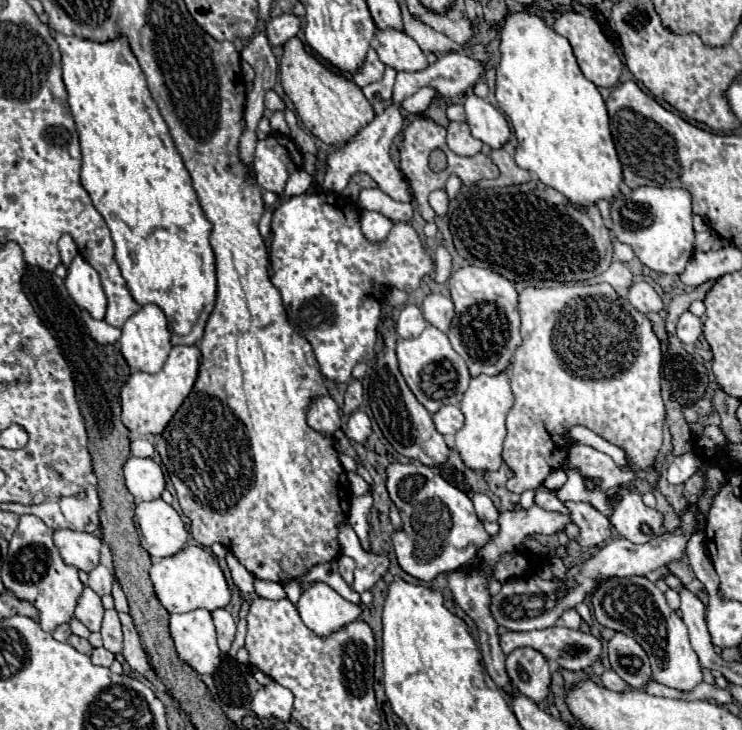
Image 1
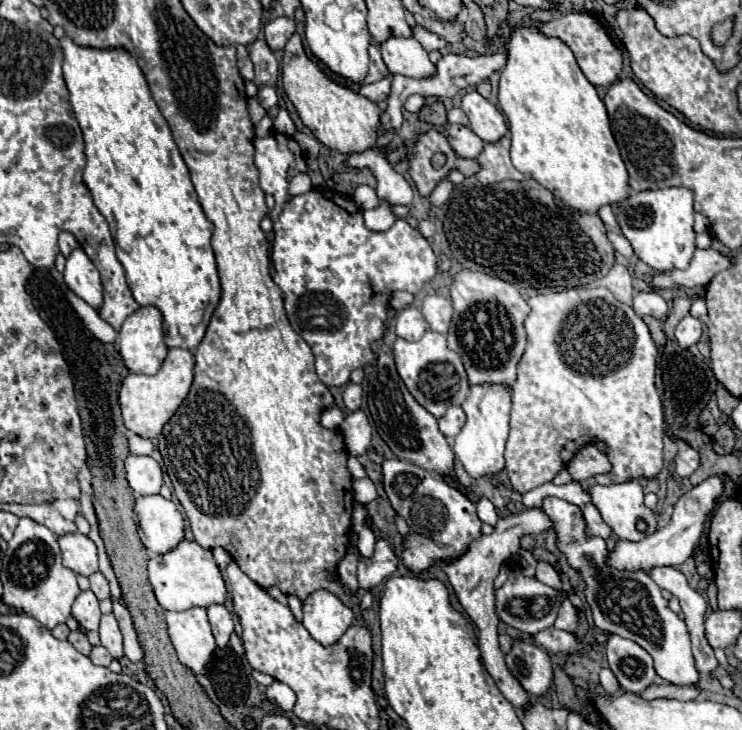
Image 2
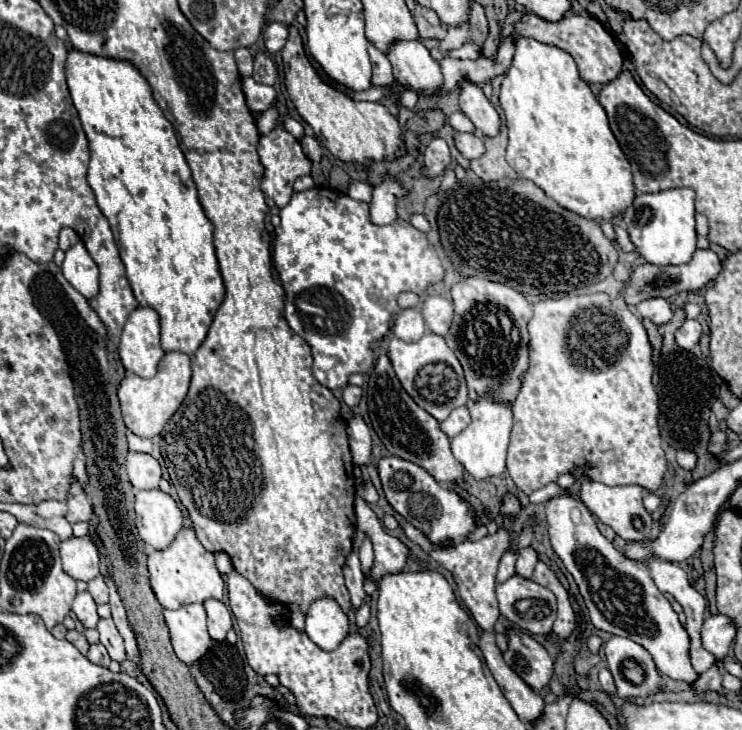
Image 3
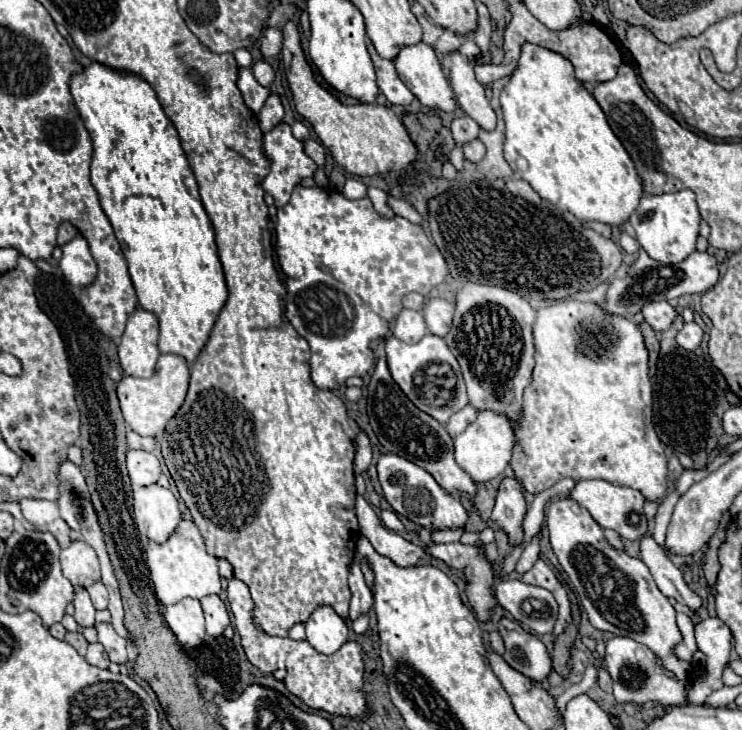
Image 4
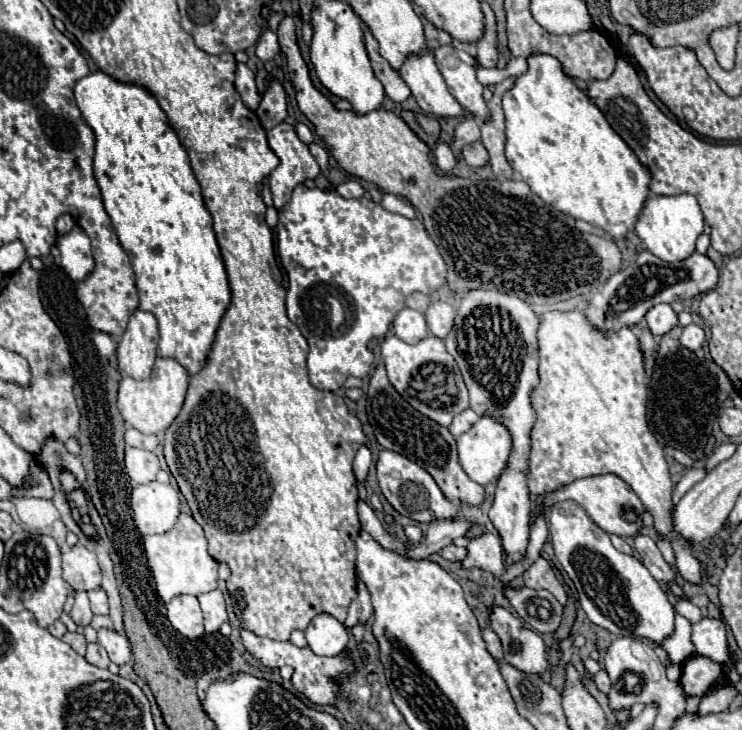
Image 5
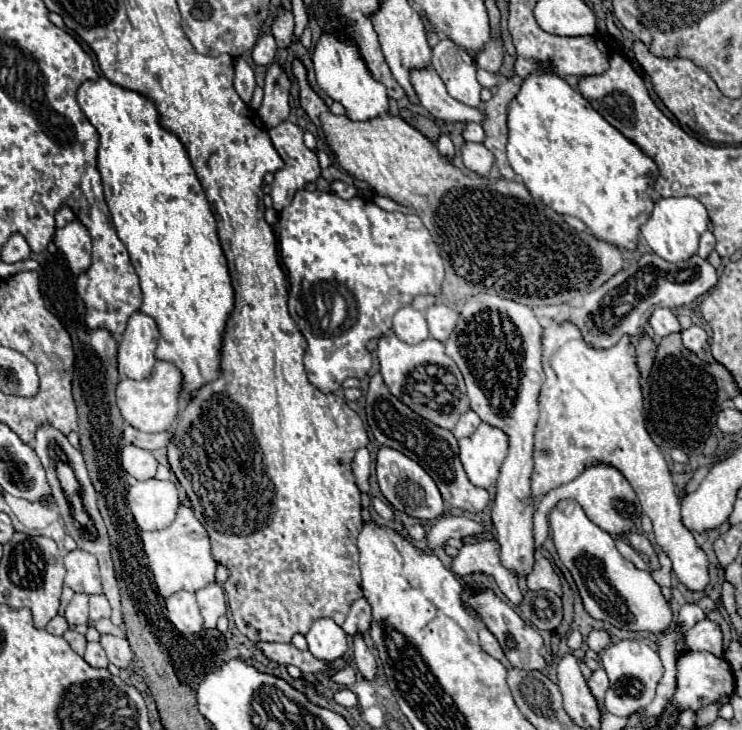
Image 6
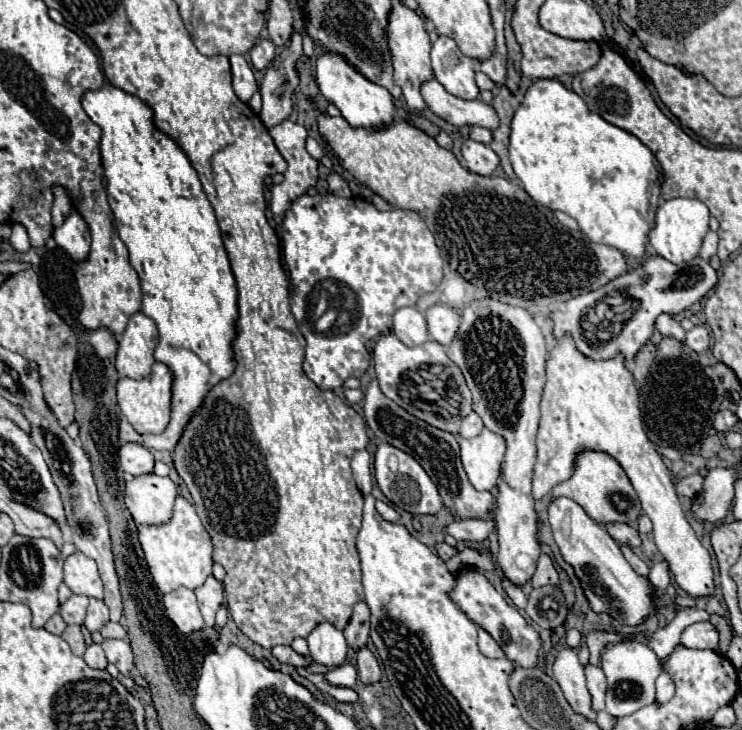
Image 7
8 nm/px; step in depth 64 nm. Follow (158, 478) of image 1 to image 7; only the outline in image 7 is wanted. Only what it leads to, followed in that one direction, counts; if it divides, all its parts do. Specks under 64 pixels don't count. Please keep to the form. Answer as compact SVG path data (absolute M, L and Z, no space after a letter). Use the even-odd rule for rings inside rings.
M134 442L122 444L118 450L118 458L120 458L122 470L132 476L148 474L154 470L154 456L142 444L134 444Z

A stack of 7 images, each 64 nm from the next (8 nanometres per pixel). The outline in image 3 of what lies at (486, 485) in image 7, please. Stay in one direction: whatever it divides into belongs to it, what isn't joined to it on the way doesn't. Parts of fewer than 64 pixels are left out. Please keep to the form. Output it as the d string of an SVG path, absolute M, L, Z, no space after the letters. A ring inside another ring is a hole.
M478 400L468 404L472 422L470 426L452 440L454 458L464 466L476 480L486 480L498 476L506 470L506 448L510 444L512 432L512 412L506 404L494 404L492 400Z

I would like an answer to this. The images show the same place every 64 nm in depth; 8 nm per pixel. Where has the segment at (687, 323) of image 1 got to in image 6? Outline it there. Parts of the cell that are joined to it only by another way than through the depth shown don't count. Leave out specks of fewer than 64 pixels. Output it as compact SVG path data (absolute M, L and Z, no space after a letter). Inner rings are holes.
M692 326L692 328L688 328L688 330L682 330L682 342L684 342L684 346L686 346L688 350L700 352L700 350L704 350L704 346L706 346L706 342L708 342L708 334L706 334L706 330L700 328L700 326Z

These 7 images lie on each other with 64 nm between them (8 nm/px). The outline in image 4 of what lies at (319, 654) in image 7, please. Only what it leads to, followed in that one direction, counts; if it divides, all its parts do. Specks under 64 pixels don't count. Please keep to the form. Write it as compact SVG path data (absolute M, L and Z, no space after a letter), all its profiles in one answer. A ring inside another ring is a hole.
M320 606L306 622L306 640L314 650L334 654L348 642L348 626L330 606Z

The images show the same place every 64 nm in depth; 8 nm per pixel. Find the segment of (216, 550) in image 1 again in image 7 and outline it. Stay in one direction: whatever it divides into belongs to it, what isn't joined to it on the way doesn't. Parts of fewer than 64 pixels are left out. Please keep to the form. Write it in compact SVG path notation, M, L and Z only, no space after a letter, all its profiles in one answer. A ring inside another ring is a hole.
M176 496L172 518L166 524L156 524L156 526L138 526L138 540L144 550L144 558L148 564L148 570L152 574L152 580L156 586L166 594L176 590L178 586L186 586L190 590L198 588L204 584L204 580L212 574L222 581L225 571L220 564L212 562L212 542L210 534L202 526L196 508L192 502L188 502L184 496Z

